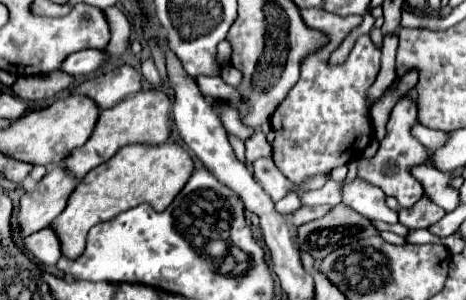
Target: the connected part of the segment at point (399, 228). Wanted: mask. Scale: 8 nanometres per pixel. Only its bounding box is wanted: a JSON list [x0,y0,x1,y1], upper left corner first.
[371,219,409,237]

